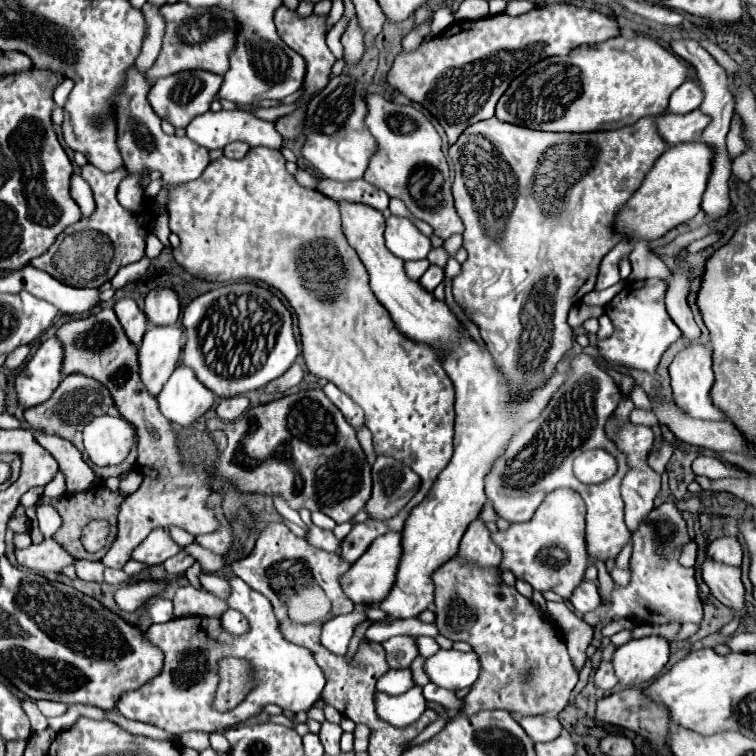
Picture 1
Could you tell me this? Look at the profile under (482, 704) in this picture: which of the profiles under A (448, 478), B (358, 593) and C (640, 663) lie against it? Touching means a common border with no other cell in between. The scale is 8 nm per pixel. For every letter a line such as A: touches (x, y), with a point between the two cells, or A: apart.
A: touches (433, 581)
B: apart
C: apart

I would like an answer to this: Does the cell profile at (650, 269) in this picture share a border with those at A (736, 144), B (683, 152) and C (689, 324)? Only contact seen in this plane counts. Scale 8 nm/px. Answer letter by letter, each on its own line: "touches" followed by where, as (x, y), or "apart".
A: apart
B: touches (644, 238)
C: touches (670, 280)

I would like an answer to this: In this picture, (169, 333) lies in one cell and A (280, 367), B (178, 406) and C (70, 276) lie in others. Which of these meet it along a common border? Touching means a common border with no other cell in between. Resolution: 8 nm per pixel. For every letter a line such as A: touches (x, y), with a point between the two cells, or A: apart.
A: touches (183, 341)
B: touches (168, 378)
C: apart

